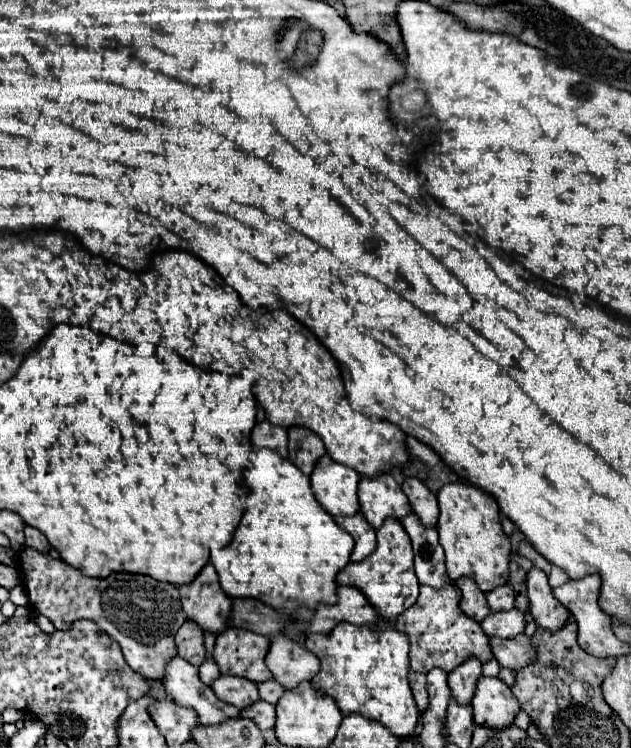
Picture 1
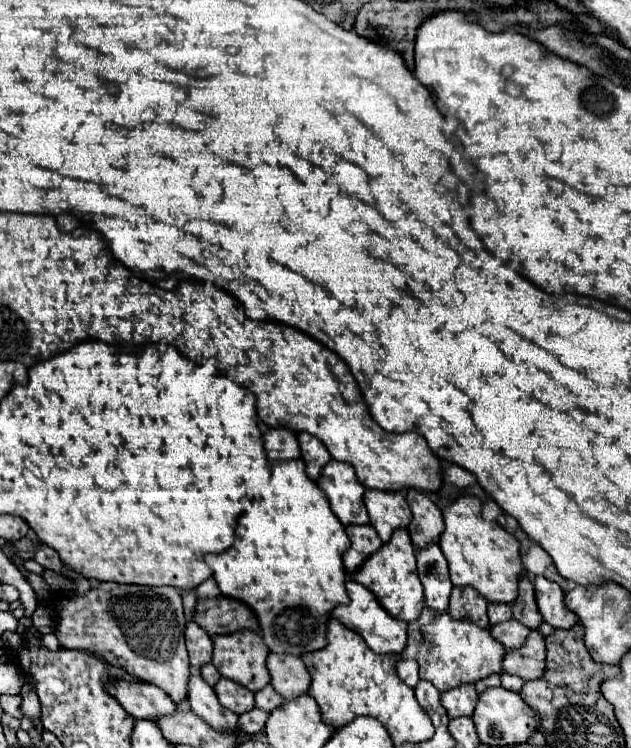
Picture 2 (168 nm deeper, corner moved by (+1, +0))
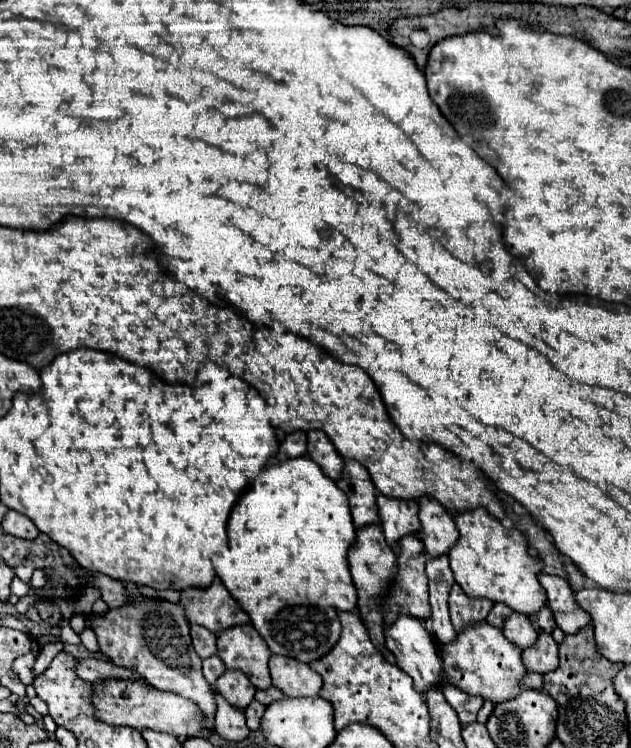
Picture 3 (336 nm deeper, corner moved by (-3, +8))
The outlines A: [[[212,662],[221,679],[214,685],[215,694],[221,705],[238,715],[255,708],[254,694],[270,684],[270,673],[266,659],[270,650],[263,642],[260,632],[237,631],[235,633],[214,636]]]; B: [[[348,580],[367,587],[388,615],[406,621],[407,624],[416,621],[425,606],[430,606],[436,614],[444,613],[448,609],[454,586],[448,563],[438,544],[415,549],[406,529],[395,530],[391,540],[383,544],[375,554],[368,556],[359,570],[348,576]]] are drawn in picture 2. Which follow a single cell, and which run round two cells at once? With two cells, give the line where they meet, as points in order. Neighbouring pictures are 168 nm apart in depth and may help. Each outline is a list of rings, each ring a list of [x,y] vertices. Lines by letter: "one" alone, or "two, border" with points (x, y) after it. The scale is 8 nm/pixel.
A: two, border (222, 677), (231, 678), (254, 693)
B: two, border (416, 549), (415, 570), (423, 588), (426, 605)

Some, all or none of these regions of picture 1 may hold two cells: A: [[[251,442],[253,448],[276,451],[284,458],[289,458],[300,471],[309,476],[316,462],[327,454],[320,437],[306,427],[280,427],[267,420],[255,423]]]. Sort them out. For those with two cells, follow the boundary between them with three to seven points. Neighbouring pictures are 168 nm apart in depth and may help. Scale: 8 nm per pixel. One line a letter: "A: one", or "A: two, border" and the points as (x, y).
A: two, border (287, 428), (287, 443), (289, 457)

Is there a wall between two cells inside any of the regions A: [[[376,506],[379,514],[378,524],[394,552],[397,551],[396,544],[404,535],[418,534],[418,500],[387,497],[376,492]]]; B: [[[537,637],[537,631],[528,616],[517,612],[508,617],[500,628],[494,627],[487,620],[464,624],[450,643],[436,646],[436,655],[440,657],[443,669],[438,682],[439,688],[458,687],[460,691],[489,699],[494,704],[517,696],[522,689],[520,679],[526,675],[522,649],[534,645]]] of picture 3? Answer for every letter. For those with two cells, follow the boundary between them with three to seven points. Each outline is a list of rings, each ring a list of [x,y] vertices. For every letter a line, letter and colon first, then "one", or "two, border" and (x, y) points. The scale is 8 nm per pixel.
A: one
B: two, border (500, 628), (502, 634), (521, 650)

